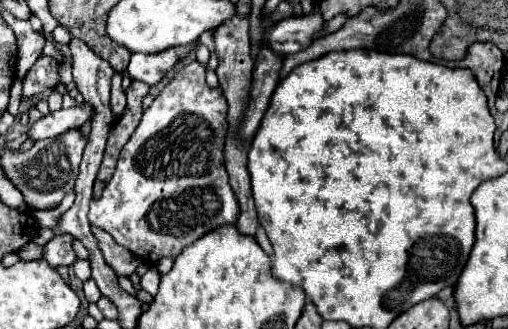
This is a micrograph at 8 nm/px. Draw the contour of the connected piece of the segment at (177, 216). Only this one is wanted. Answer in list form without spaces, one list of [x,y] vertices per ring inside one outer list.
[[[192,60],[186,64],[186,76],[180,70],[166,84],[150,108],[144,110],[142,122],[122,148],[114,176],[106,184],[102,198],[90,202],[88,220],[92,226],[106,230],[120,246],[148,264],[156,264],[164,256],[176,258],[186,246],[208,232],[234,224],[240,212],[224,168],[224,140],[228,132],[226,98],[220,88],[208,88],[204,74],[206,66]]]

